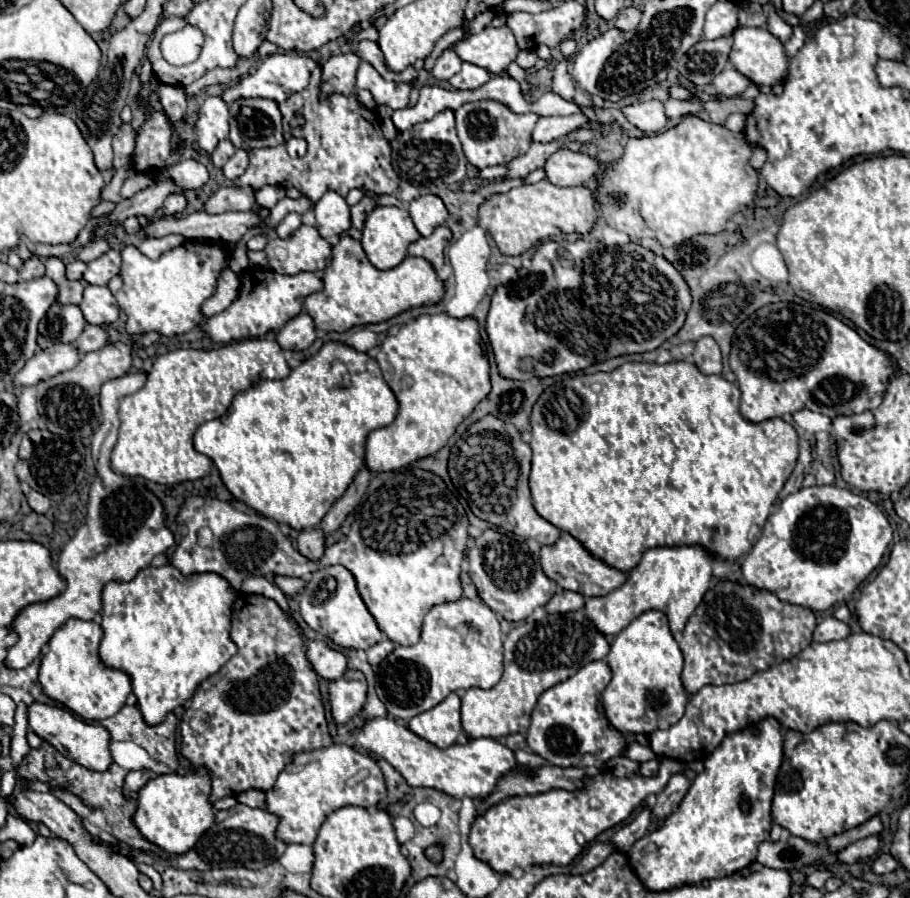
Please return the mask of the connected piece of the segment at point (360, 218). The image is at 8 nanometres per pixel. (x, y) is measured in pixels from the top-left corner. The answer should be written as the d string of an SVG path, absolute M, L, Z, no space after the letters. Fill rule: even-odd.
M363 198L359 204L355 204L355 206L351 208L351 222L353 222L353 226L355 226L357 230L363 228L363 222L365 222L367 214L369 214L373 208L375 208L375 200L373 200L373 198Z

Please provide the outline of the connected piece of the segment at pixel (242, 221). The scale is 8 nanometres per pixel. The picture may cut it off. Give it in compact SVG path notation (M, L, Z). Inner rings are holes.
M253 206L247 212L225 212L225 214L217 214L217 216L211 216L211 214L205 214L205 212L193 212L187 218L167 218L165 216L161 220L153 220L145 226L145 234L155 236L155 238L161 238L161 236L167 236L167 234L181 234L187 240L197 240L197 242L221 240L221 242L229 244L229 242L239 242L249 228L263 226L263 222L267 218L269 218L269 210L263 208L263 206Z

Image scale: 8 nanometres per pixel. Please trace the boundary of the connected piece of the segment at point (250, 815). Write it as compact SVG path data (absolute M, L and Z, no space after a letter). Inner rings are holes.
M237 804L235 808L219 810L215 816L215 824L199 838L199 842L189 852L185 852L183 856L167 858L165 862L177 870L211 870L231 866L261 870L273 864L287 850L287 844L275 834L277 824L279 816L263 808L251 808L247 804Z

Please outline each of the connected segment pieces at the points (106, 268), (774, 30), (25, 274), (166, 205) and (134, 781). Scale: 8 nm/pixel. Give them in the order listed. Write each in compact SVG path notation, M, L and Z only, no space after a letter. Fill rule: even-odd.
M109 248L105 254L101 254L99 258L87 264L83 278L89 284L105 286L113 276L119 274L119 268L121 268L121 254L117 248Z
M769 2L763 4L763 14L767 14L767 30L785 44L789 40L793 28L785 20L769 20Z
M31 256L29 260L25 260L23 268L19 270L19 276L21 276L23 280L41 278L41 276L45 276L45 266L43 266L43 262L41 262L37 256Z
M169 194L169 196L165 198L165 202L163 202L163 212L165 212L167 216L175 216L175 214L183 212L185 206L187 206L187 200L185 200L183 194Z
M133 770L127 774L125 784L123 784L123 796L131 798L135 792L139 792L151 778L155 778L157 774L151 770Z

